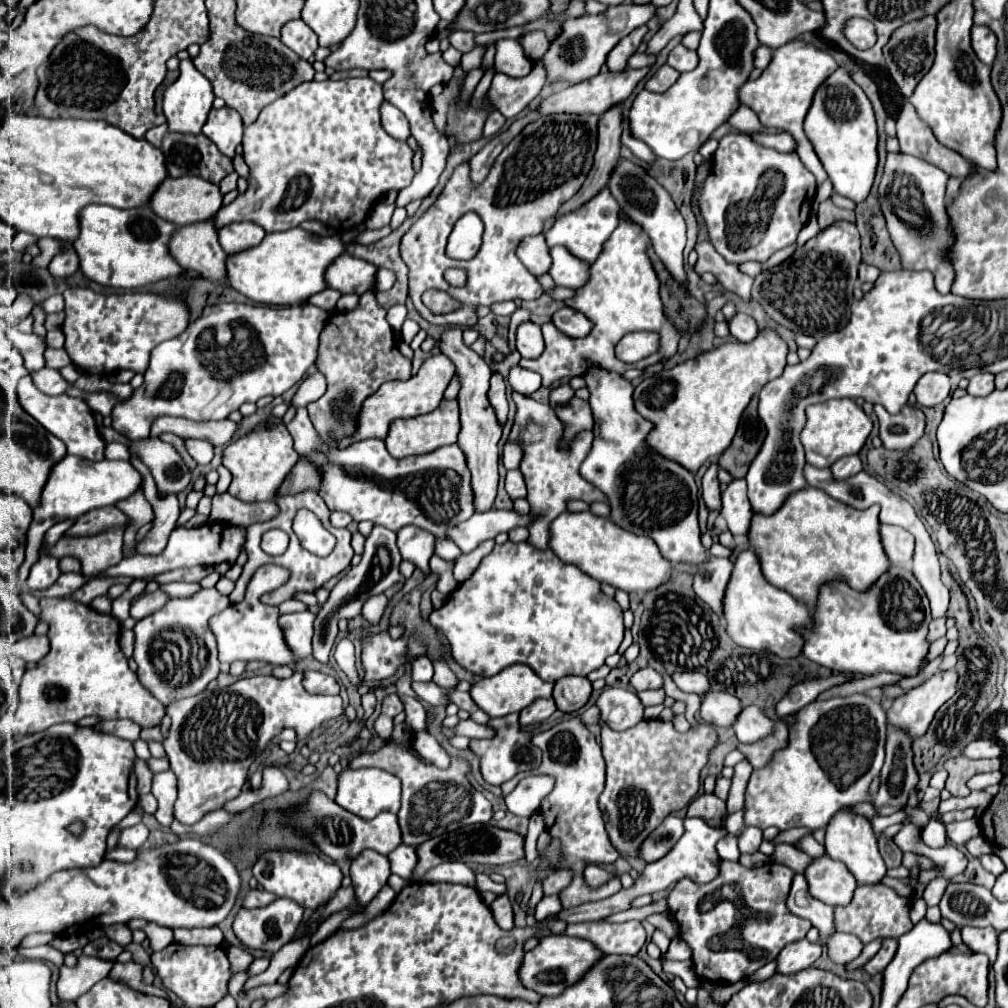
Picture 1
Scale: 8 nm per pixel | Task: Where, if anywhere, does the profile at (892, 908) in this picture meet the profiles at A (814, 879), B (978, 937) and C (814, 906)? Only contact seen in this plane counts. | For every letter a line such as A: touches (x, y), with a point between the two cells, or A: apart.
A: touches (849, 901)
B: apart
C: touches (833, 920)

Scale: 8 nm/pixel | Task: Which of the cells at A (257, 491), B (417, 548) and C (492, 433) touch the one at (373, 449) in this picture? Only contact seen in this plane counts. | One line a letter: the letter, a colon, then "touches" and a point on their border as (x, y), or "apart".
A: touches (292, 442)
B: touches (425, 530)
C: touches (470, 475)

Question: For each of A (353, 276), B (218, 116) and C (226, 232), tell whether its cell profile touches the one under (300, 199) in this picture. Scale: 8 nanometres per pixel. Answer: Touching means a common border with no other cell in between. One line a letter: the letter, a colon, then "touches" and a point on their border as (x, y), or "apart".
A: apart
B: touches (242, 135)
C: touches (246, 220)

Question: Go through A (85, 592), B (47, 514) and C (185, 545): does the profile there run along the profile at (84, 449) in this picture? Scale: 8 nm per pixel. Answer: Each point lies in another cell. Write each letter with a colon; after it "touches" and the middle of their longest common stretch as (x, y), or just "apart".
A: apart
B: touches (85, 458)
C: apart

